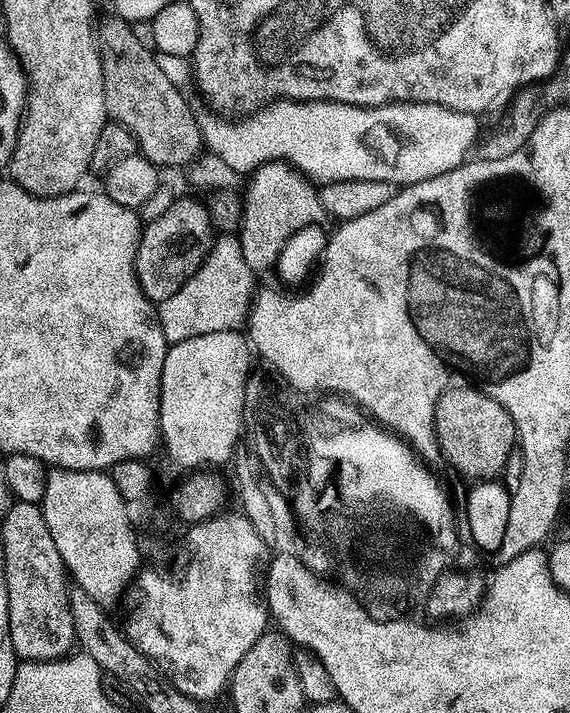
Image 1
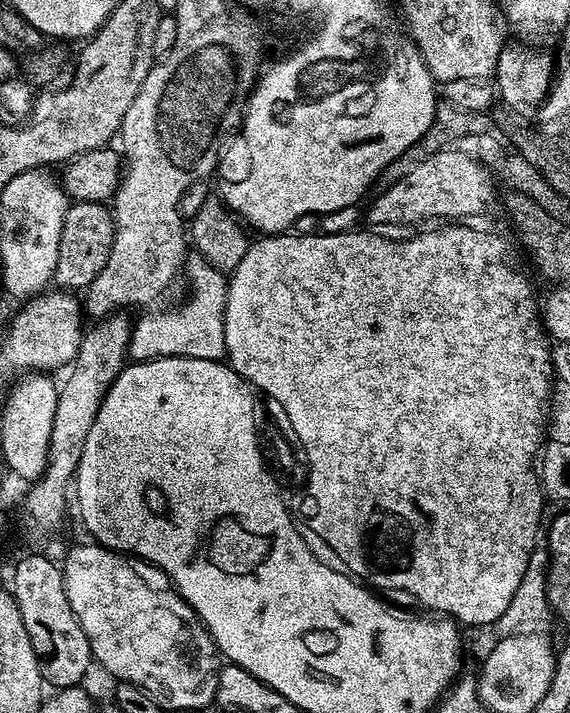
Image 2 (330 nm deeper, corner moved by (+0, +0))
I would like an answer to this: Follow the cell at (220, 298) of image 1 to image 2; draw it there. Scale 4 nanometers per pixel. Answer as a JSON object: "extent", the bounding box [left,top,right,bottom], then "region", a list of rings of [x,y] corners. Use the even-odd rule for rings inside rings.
{"extent":[128,258,228,362],"region":[[[192,258],[192,259],[189,259],[187,261],[186,276],[187,276],[187,272],[188,272],[188,301],[186,301],[185,304],[181,306],[181,308],[176,308],[173,310],[173,312],[152,312],[152,311],[149,311],[147,314],[144,314],[144,315],[149,314],[149,316],[142,317],[140,321],[137,319],[135,321],[135,323],[133,323],[132,337],[130,338],[130,342],[128,343],[128,355],[129,355],[129,357],[131,357],[131,359],[133,361],[139,362],[142,360],[157,360],[159,356],[181,356],[182,358],[206,358],[207,360],[219,360],[219,361],[223,361],[225,359],[225,356],[226,356],[226,334],[224,333],[224,311],[226,310],[226,298],[228,297],[228,280],[225,278],[225,275],[223,273],[220,273],[220,272],[214,270],[214,268],[212,266],[210,266],[206,261],[201,260],[199,258]]]}

